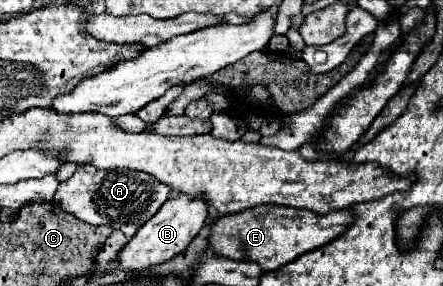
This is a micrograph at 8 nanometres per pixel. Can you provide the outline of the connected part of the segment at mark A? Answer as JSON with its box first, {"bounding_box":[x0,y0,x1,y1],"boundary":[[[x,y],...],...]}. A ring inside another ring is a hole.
{"bounding_box":[55,165,171,239],"boundary":[[[79,165],[75,175],[63,181],[57,187],[55,203],[61,205],[63,211],[71,213],[79,221],[89,225],[109,225],[111,229],[121,229],[129,239],[137,233],[149,217],[153,217],[161,205],[169,199],[171,187],[155,181],[155,177],[131,169],[115,169],[115,171],[101,171],[93,165]]]}

